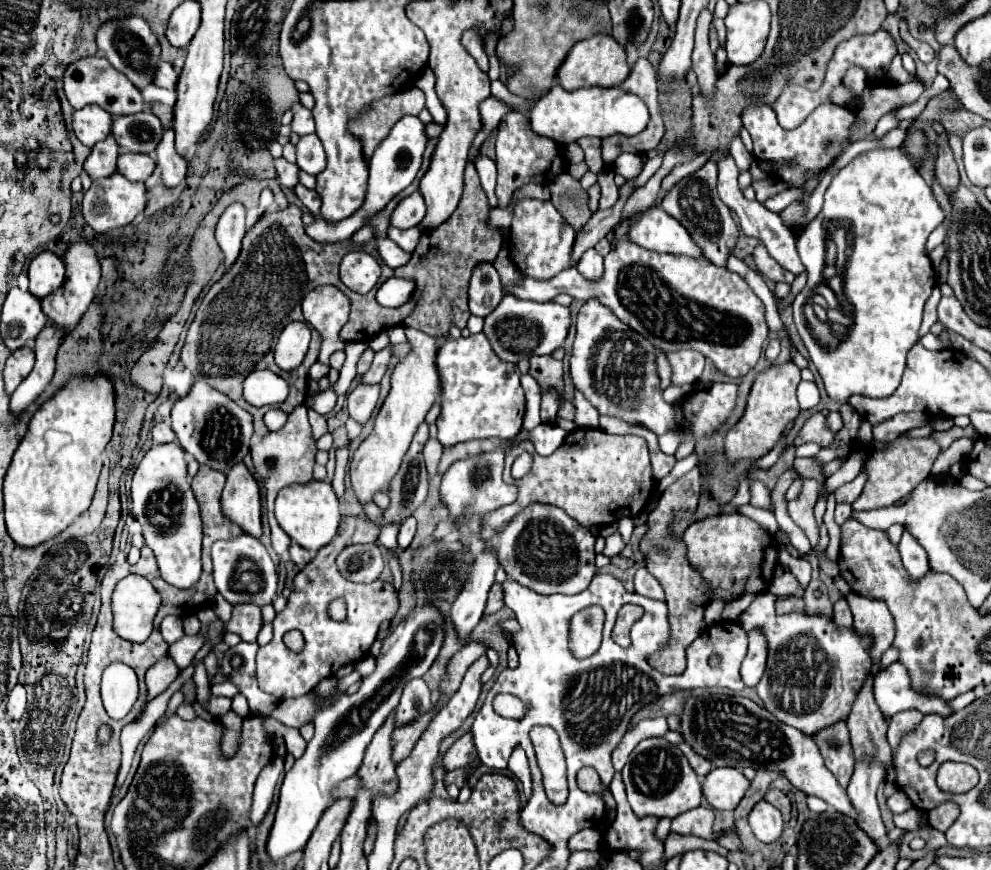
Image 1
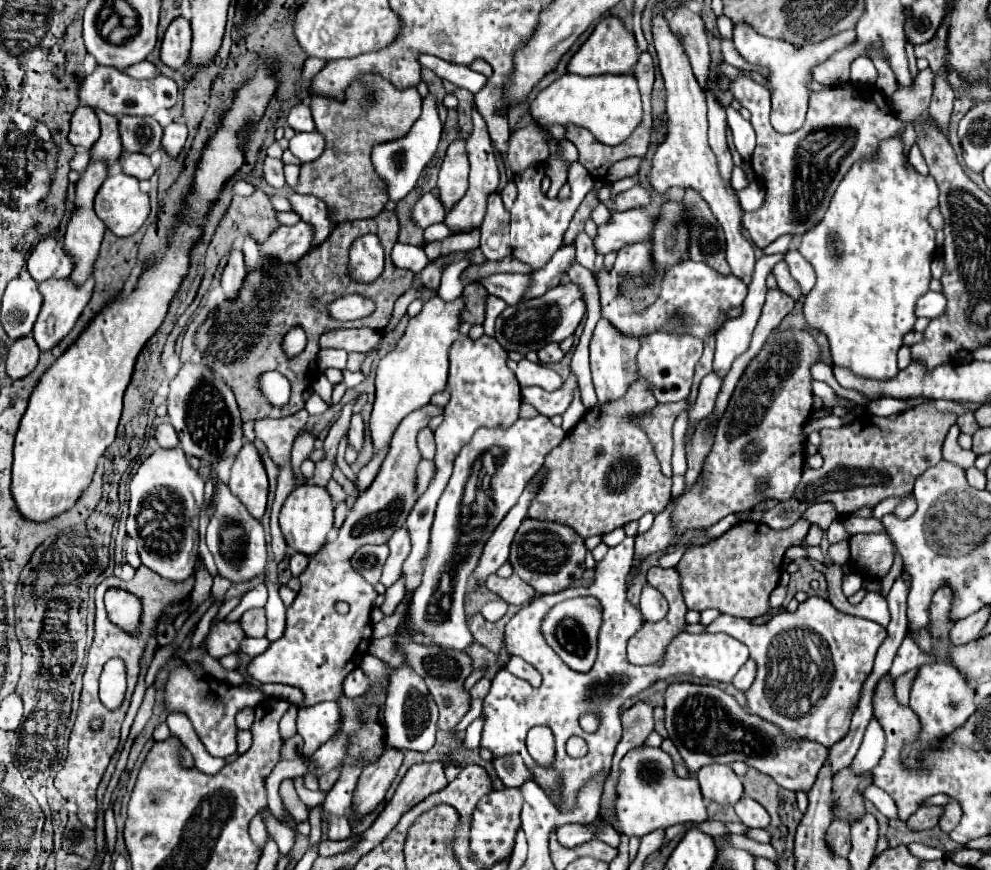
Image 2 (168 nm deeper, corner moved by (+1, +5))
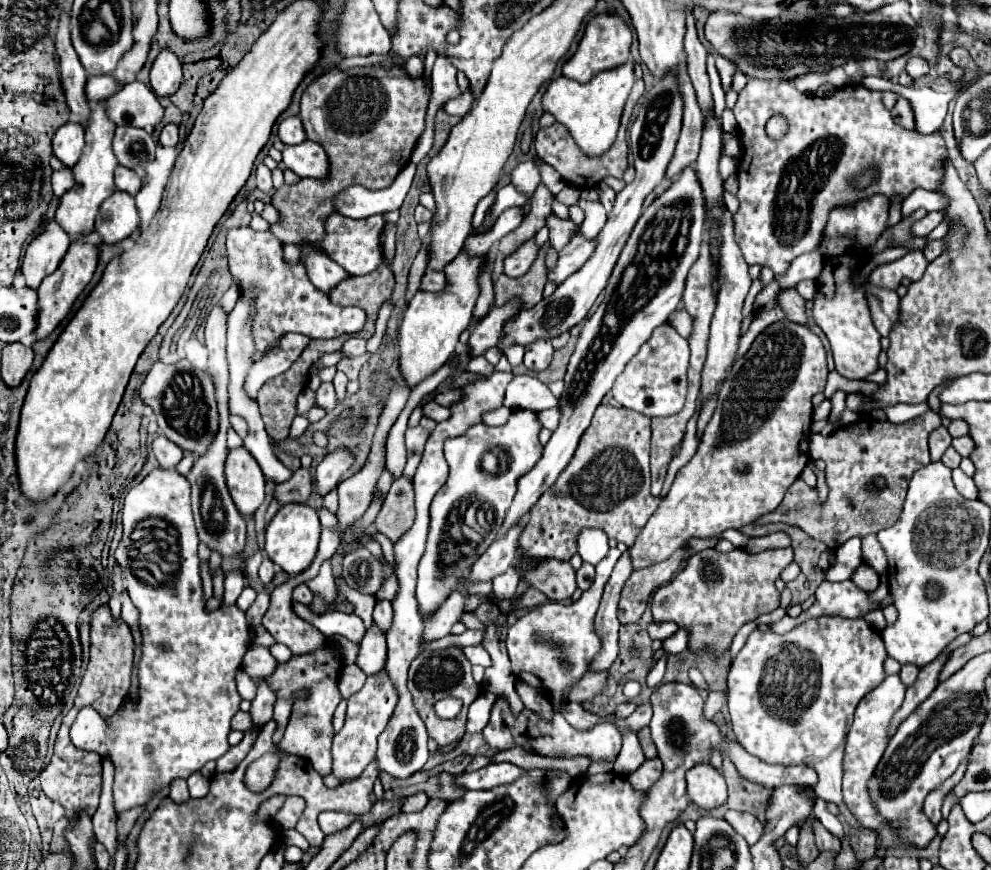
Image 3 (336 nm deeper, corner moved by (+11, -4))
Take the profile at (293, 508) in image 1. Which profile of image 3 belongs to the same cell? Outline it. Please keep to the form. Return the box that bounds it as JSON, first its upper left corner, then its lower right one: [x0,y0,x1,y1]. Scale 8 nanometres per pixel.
[263,504,321,574]

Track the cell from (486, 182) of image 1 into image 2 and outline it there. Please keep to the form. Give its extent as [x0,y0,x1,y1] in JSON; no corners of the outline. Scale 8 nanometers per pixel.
[479,193,511,261]

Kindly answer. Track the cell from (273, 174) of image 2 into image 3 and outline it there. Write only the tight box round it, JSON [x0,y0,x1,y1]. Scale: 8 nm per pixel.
[257,164,273,192]

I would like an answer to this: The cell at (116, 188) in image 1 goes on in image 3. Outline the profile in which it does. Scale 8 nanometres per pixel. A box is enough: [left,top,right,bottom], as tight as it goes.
[95,190,139,244]

